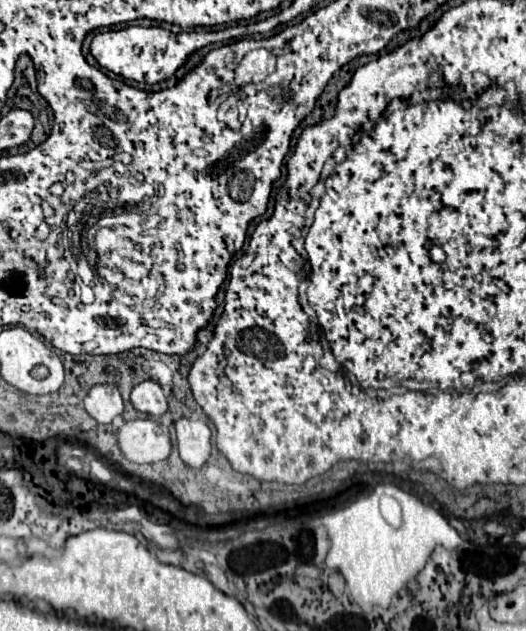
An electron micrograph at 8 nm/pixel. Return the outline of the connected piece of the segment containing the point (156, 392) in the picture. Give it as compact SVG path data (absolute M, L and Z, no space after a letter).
M145 380L137 386L133 386L131 404L135 410L151 414L151 416L161 416L167 412L165 394L155 380Z

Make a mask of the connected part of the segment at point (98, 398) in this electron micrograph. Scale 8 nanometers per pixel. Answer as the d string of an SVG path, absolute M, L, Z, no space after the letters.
M97 384L83 400L85 410L99 424L111 424L113 418L123 414L123 400L113 384Z

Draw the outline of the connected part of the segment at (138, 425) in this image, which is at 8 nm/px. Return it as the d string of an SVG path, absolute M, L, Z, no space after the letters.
M129 420L117 430L117 444L131 462L161 462L171 454L171 438L167 426L157 420Z

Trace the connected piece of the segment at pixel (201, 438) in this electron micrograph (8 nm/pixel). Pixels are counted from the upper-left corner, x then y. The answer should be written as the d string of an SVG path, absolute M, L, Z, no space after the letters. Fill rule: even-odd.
M181 418L175 422L177 450L181 460L191 468L201 468L211 452L211 430L203 420Z

